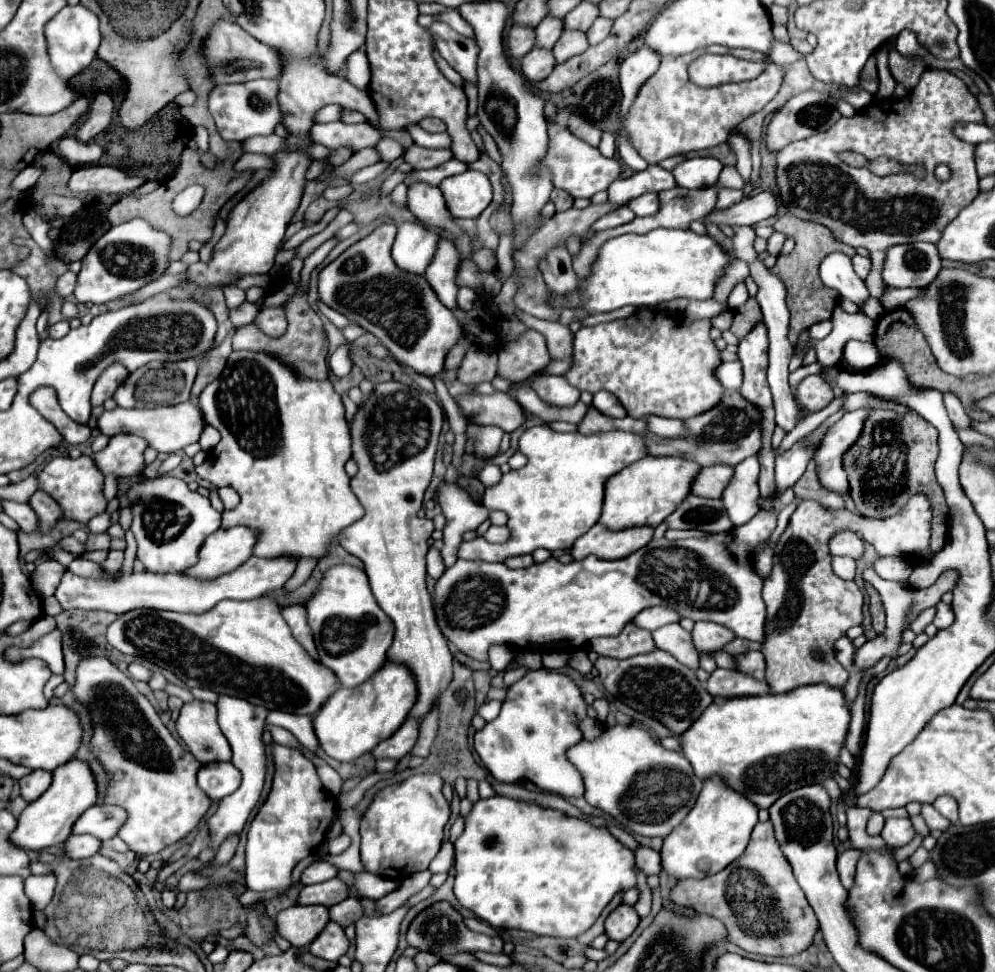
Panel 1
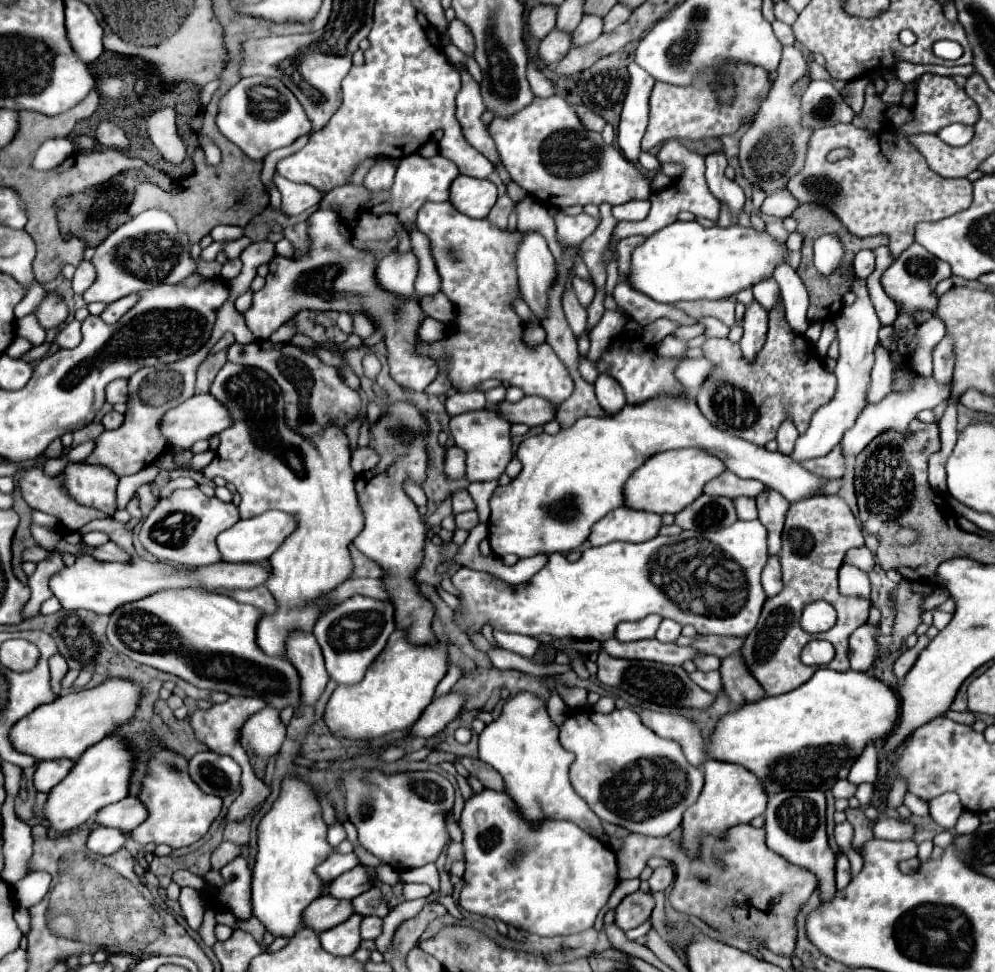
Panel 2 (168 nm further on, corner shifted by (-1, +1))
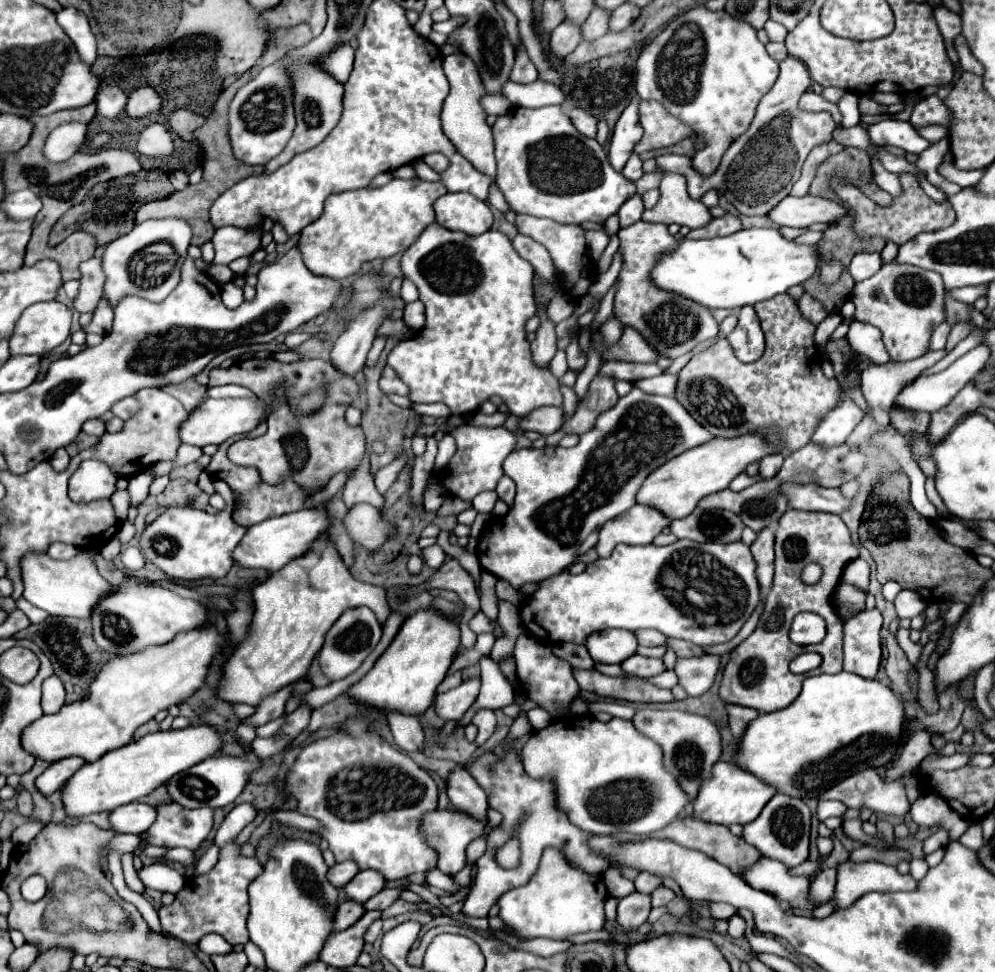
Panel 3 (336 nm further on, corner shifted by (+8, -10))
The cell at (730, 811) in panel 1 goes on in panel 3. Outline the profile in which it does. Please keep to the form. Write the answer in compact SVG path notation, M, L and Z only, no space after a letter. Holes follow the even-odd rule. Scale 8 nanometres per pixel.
M718 761L712 769L712 777L702 783L700 793L694 799L694 817L700 817L702 821L708 823L720 823L720 825L730 825L730 823L744 825L754 821L764 809L764 805L776 793L778 793L776 787L768 787L768 783L752 777L752 773L744 771L740 765Z

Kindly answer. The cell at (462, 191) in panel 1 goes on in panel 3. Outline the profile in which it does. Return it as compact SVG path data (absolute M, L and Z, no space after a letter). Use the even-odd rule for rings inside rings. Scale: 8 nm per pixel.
M446 193L434 203L436 223L450 231L482 235L492 227L490 207L470 193Z

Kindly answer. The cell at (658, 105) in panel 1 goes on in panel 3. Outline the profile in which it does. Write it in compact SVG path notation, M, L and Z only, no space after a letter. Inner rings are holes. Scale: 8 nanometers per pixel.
M642 101L638 107L638 115L640 125L644 129L644 137L636 145L636 153L670 147L692 135L692 131L682 121L666 113L660 103Z

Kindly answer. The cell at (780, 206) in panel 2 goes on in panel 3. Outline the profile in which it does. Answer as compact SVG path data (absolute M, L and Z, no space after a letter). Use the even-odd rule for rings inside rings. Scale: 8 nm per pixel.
M792 197L784 199L780 207L770 211L770 219L784 227L810 227L814 223L834 223L846 217L848 209L842 203L822 197Z

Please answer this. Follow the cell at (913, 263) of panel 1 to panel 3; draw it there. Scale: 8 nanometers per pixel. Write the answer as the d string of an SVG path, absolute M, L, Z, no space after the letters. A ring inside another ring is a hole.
M886 263L876 275L854 285L854 319L866 321L882 331L882 341L894 361L918 359L930 351L932 331L946 321L944 295L946 289L938 273L912 265Z

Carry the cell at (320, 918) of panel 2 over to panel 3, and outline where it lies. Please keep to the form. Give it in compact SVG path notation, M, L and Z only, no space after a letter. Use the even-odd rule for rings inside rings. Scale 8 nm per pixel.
M352 899L340 903L338 911L336 911L336 921L334 921L334 931L344 931L350 925L354 925L362 915L364 915L364 905L356 903Z

